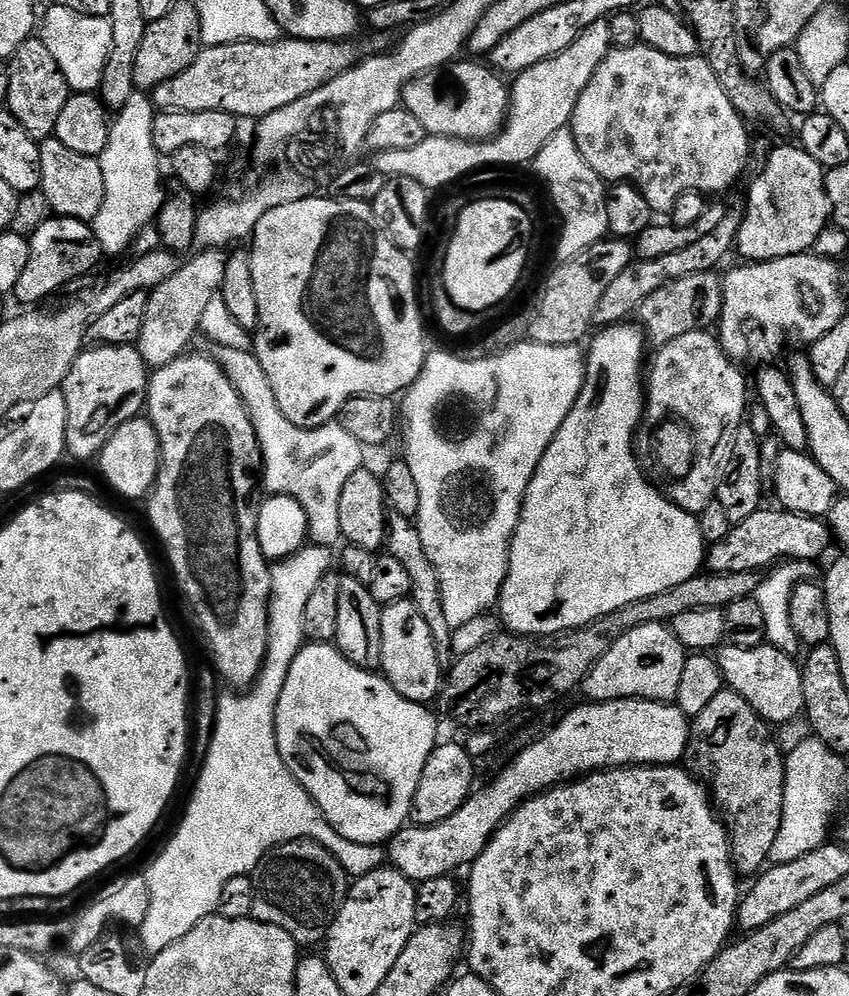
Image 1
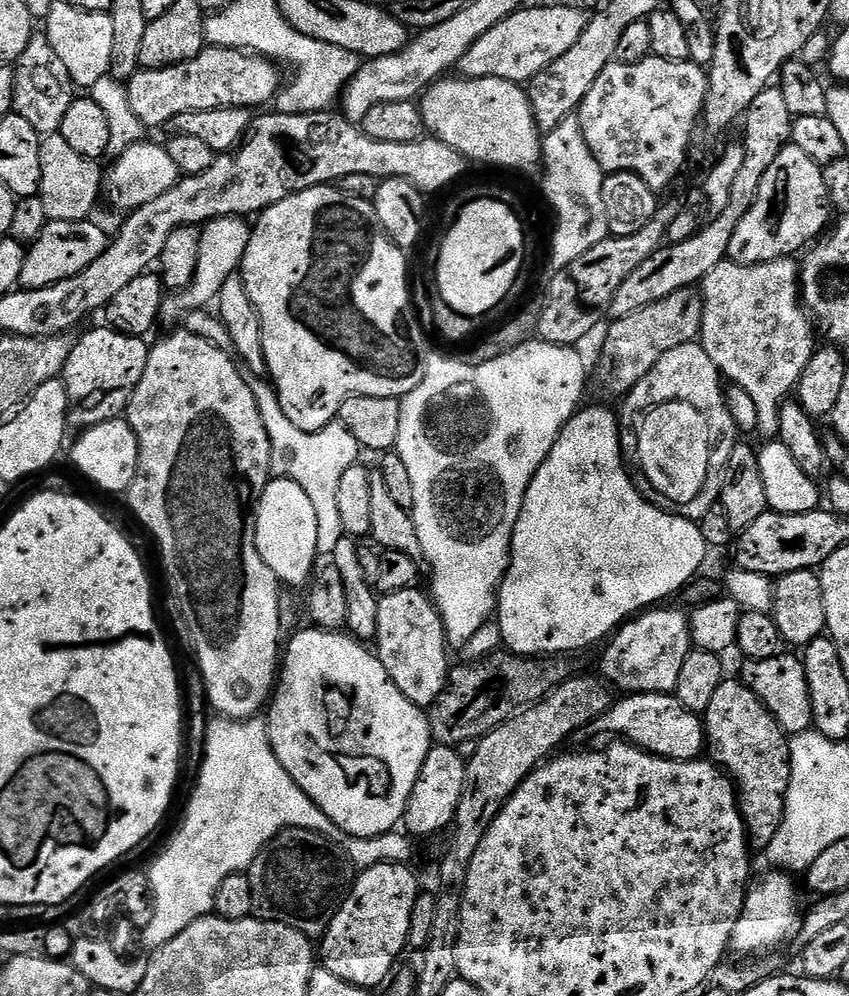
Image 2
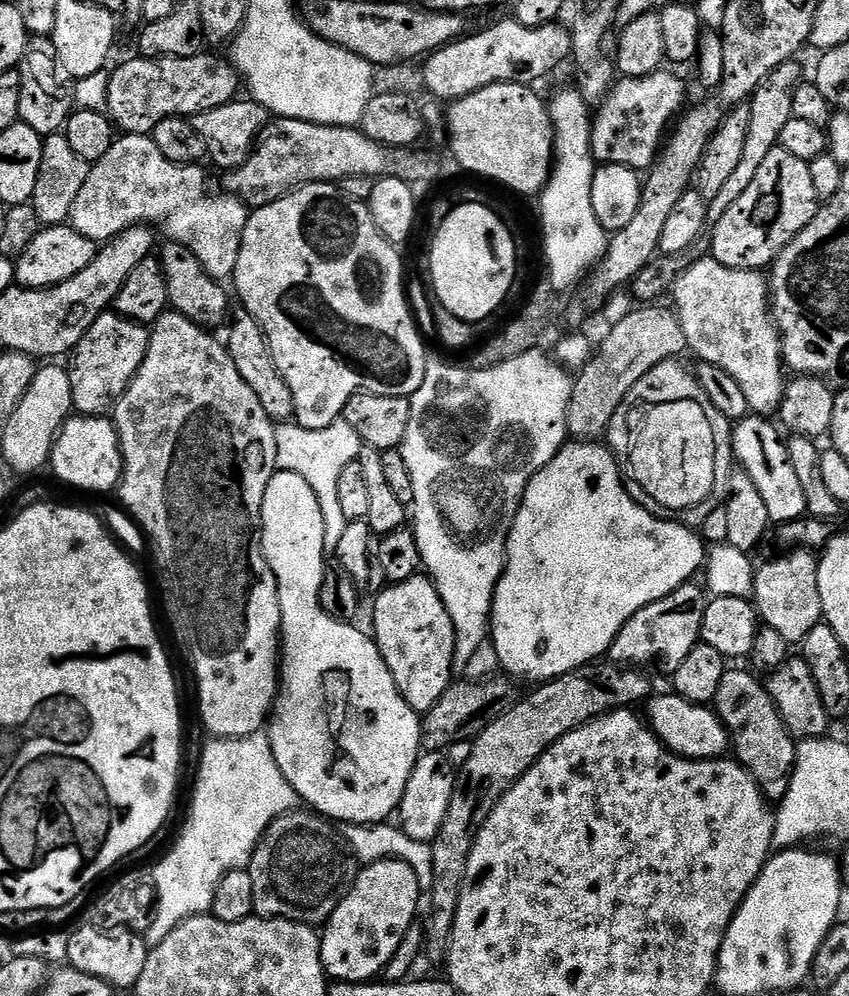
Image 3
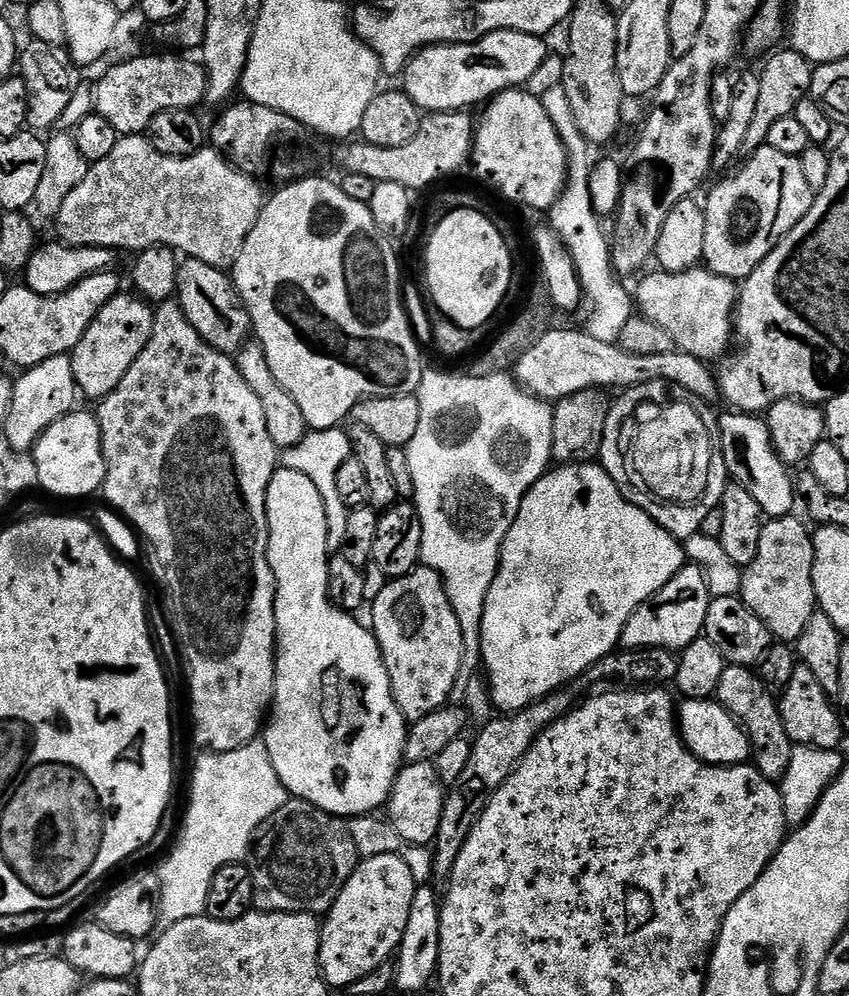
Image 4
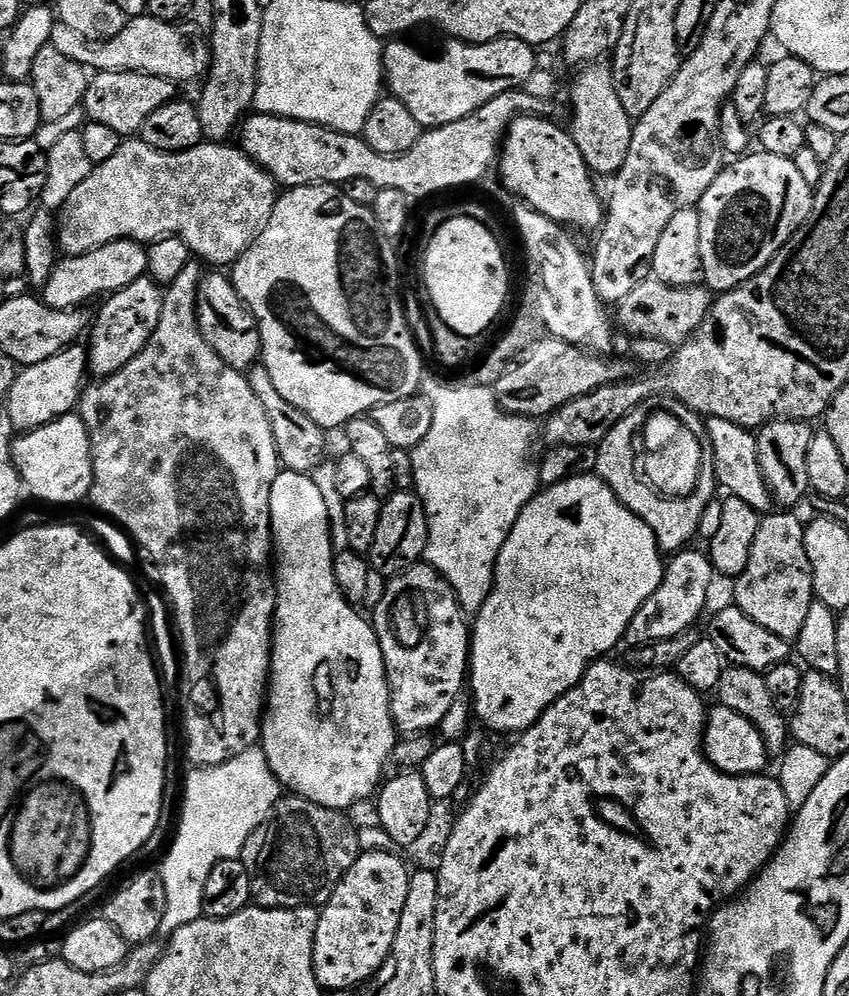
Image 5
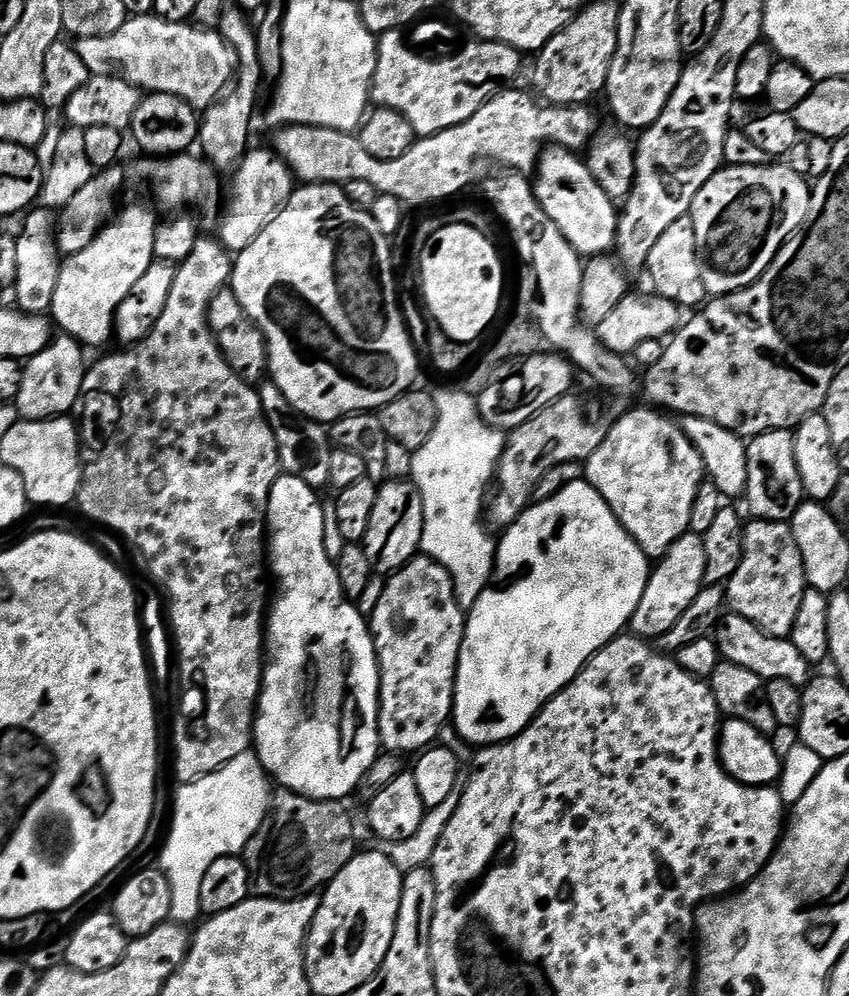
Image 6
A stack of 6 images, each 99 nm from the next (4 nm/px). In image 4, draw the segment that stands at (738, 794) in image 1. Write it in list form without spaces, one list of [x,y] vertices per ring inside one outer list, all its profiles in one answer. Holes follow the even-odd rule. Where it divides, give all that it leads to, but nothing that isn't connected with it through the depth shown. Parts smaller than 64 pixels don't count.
[[[729,664],[728,669],[722,674],[722,682],[718,682],[715,699],[747,732],[751,747],[755,751],[756,748],[760,751],[756,760],[754,756],[755,767],[759,768],[767,780],[783,780],[786,770],[790,770],[790,754],[794,745],[786,734],[777,697],[768,691],[759,675],[751,667],[743,664]]]

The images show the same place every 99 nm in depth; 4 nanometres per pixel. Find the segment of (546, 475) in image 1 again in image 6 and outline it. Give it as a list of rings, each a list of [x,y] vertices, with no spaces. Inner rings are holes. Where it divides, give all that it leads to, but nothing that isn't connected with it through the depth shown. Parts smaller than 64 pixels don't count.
[[[584,478],[570,482],[570,486],[558,490],[558,494],[554,494],[550,498],[529,504],[523,514],[509,528],[503,529],[501,536],[504,537],[499,537],[496,545],[496,569],[492,572],[492,579],[482,590],[478,602],[474,602],[474,606],[467,609],[462,650],[456,671],[451,723],[454,728],[456,724],[457,734],[466,743],[476,744],[475,746],[501,744],[514,739],[519,732],[526,730],[533,718],[566,685],[574,682],[574,678],[587,666],[590,658],[594,654],[598,654],[598,650],[602,650],[602,646],[606,646],[631,625],[634,610],[638,610],[638,602],[642,602],[642,594],[646,594],[646,582],[650,575],[650,557],[641,550],[636,539],[622,526],[622,522],[618,522],[614,510],[610,510],[610,506],[606,506],[606,498],[602,498],[602,494],[598,494],[598,490],[594,490],[594,486]]]

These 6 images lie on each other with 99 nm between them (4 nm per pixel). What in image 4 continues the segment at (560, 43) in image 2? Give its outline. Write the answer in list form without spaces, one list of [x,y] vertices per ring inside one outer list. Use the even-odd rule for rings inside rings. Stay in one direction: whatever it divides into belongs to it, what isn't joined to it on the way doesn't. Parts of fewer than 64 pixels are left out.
[[[495,32],[473,44],[434,44],[420,49],[404,67],[402,90],[425,113],[472,110],[475,104],[483,105],[507,88],[527,85],[527,80],[543,66],[548,56],[544,43],[541,37],[534,34]]]

